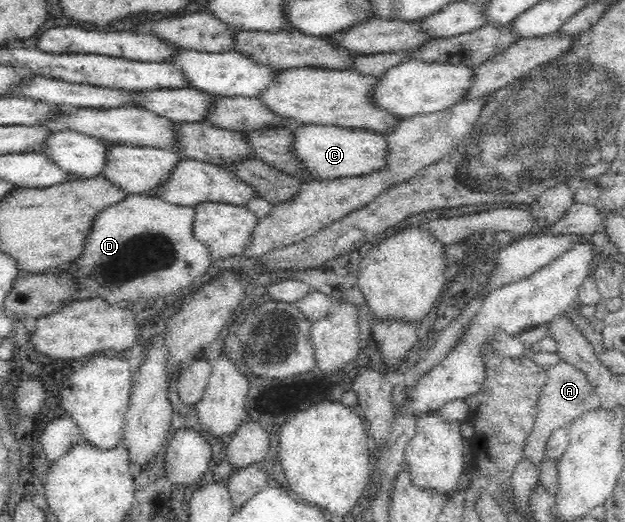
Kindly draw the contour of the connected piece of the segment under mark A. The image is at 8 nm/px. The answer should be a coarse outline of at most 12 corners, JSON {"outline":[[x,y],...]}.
{"outline":[[547,369],[523,458],[541,473],[553,430],[601,406],[587,374]]}

